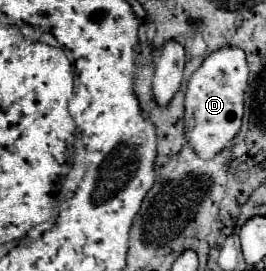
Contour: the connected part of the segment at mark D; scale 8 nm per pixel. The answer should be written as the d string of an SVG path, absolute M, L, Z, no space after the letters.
M222 47L210 53L196 69L186 89L186 139L202 159L222 151L242 125L244 89L248 83L246 53L240 47Z

